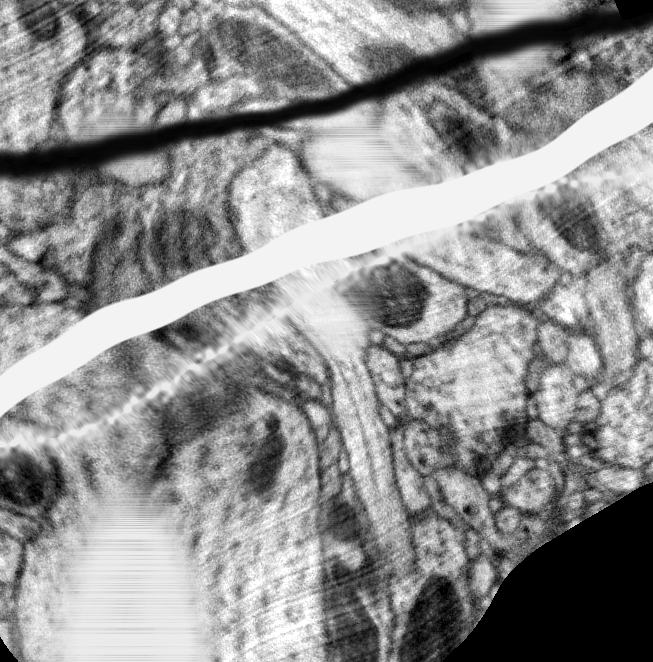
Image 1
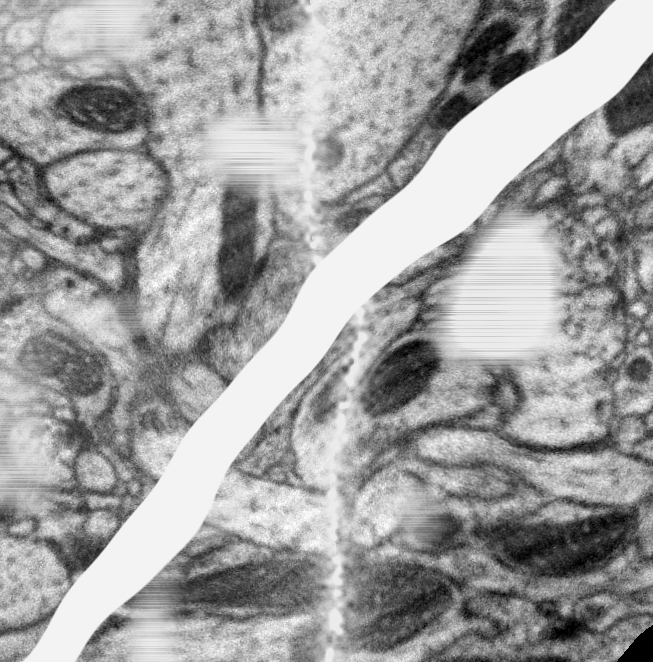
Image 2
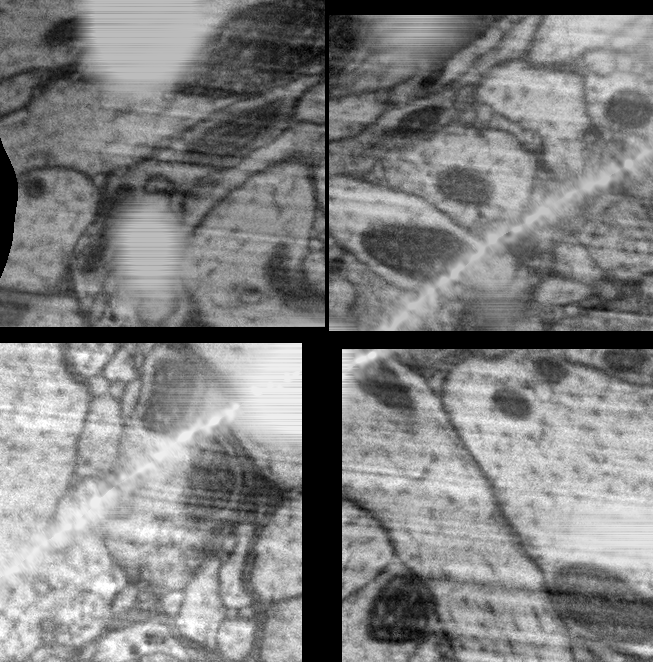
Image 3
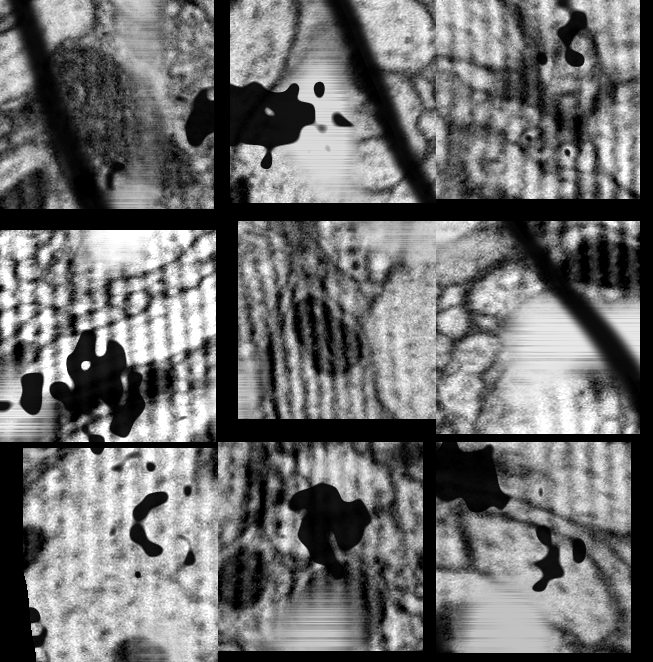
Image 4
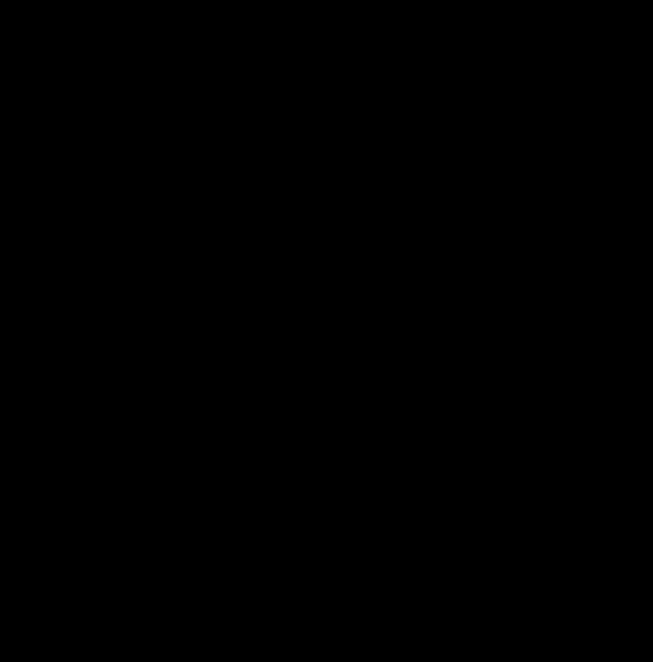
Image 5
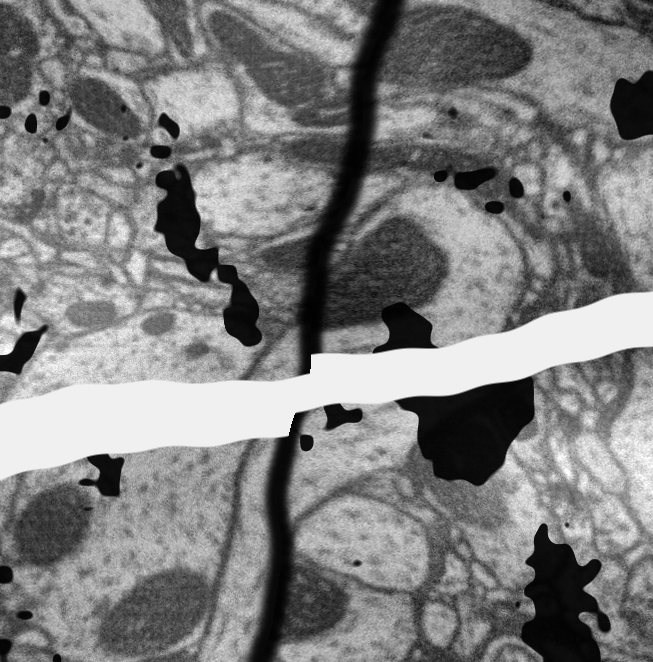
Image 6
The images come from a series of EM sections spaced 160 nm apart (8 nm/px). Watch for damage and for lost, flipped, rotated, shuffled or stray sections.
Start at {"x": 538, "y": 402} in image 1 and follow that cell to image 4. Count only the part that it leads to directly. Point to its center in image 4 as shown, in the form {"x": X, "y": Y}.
{"x": 460, "y": 393}

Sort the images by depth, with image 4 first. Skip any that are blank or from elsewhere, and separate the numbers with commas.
4, 1, 2, 3, 6

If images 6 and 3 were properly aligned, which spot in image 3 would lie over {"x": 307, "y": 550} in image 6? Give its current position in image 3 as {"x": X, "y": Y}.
{"x": 371, "y": 565}

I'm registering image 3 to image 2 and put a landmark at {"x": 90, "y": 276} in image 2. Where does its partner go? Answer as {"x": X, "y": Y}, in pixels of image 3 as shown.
{"x": 235, "y": 473}

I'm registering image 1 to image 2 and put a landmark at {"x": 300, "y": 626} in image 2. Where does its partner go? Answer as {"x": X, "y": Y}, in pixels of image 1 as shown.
{"x": 305, "y": 21}

